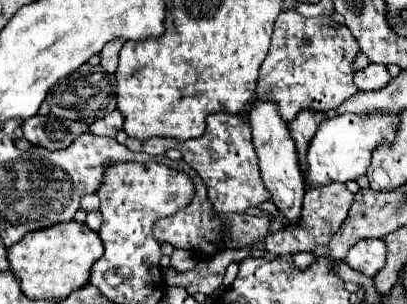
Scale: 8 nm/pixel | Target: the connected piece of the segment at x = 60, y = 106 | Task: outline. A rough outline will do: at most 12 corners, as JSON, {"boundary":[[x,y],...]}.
{"boundary":[[81,65],[59,79],[51,113],[95,119],[117,109],[115,77]]}

